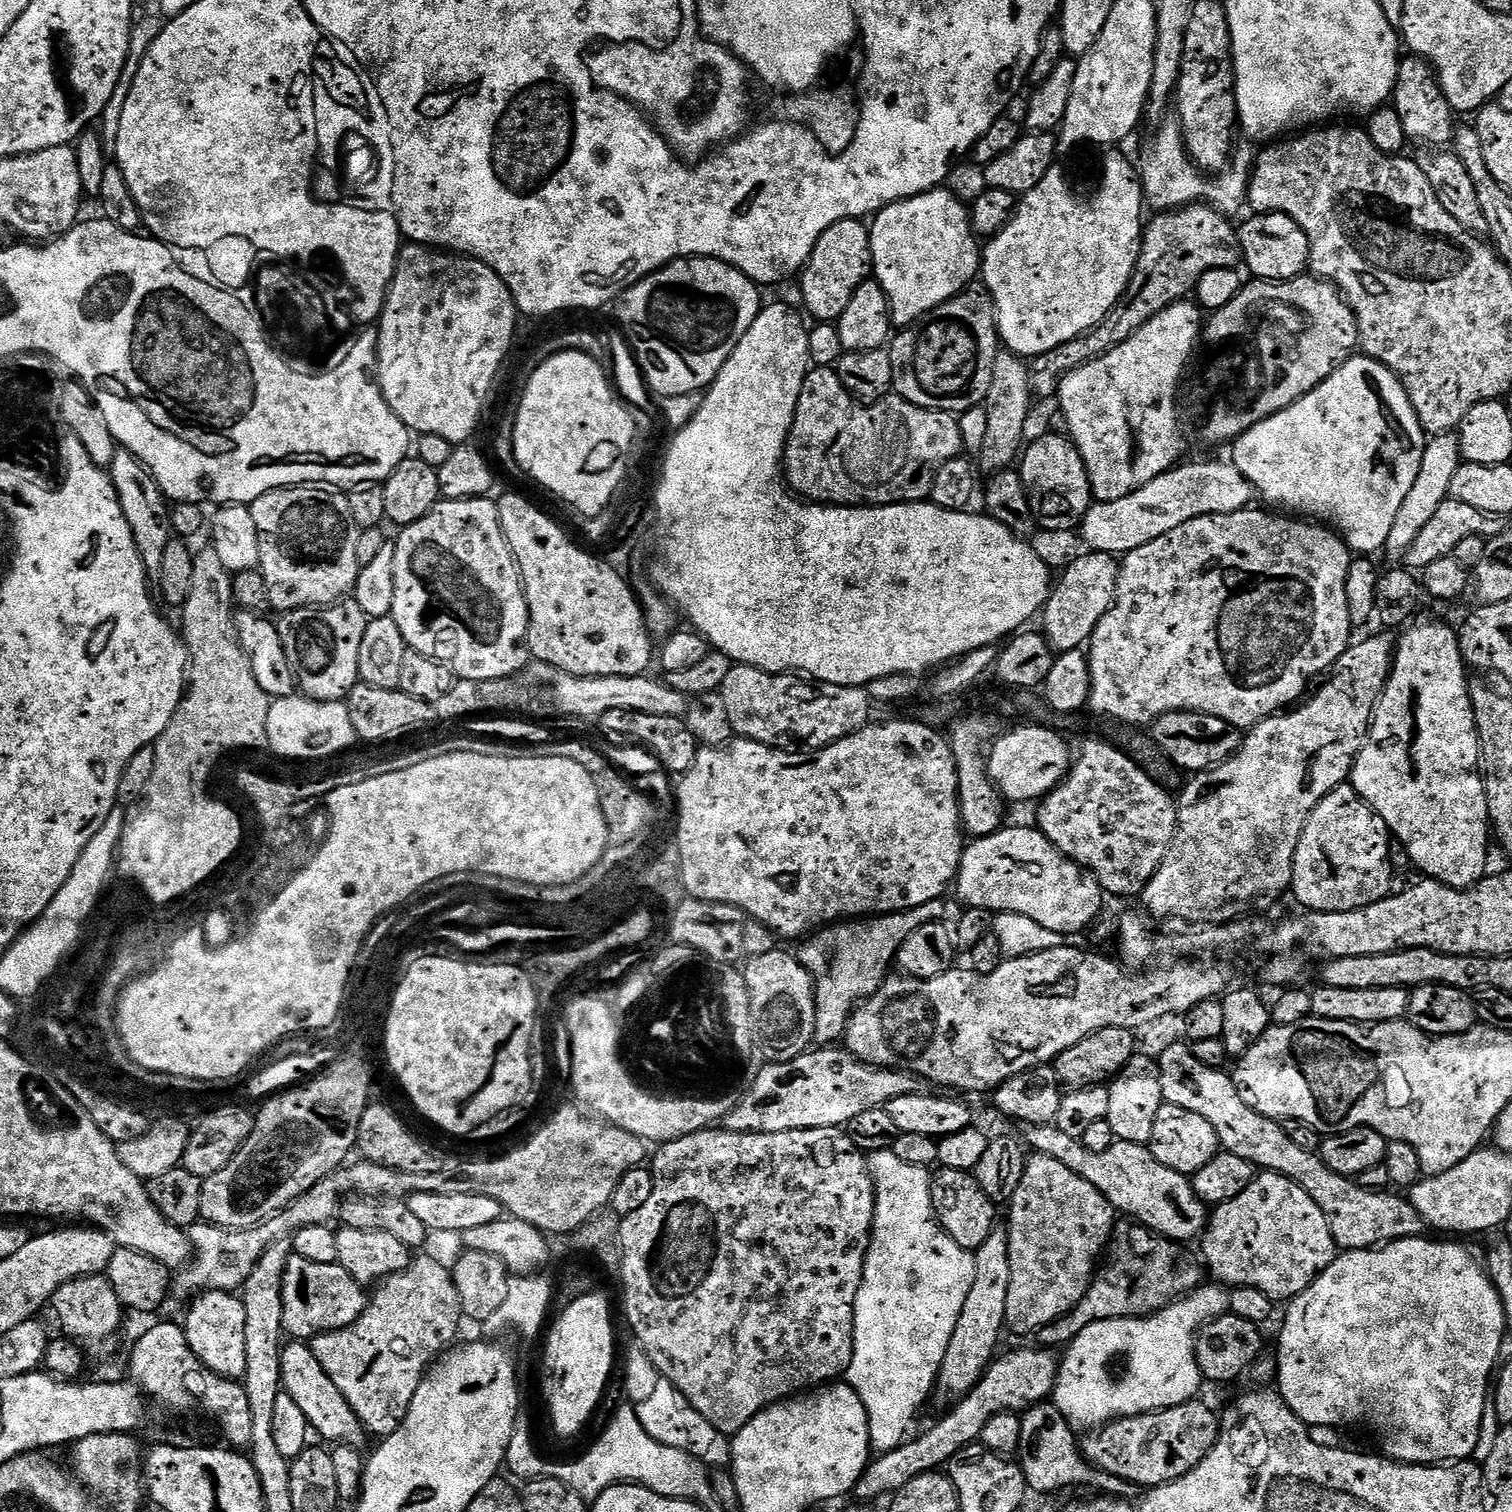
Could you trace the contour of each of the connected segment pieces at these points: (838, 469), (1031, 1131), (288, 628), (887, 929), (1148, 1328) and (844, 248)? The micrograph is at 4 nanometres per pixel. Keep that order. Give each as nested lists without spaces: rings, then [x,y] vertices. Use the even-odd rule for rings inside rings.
[[[813,367],[804,380],[796,417],[784,447],[782,476],[797,497],[814,504],[914,504],[931,497],[932,483],[938,470],[961,455],[963,446],[960,422],[953,413],[914,406],[895,394],[889,394],[875,404],[861,404],[848,393],[846,386],[842,386],[835,370]]]
[[[1055,1123],[1033,1124],[1025,1127],[1023,1132],[1023,1143],[1033,1153],[1055,1158],[1062,1162],[1062,1166],[1074,1170],[1078,1178],[1086,1178],[1090,1186],[1098,1189],[1112,1203],[1117,1213],[1173,1242],[1195,1241],[1203,1237],[1210,1212],[1198,1198],[1198,1194],[1194,1194],[1191,1179],[1178,1174],[1178,1170],[1170,1170],[1170,1166],[1162,1166],[1162,1162],[1158,1162],[1158,1158],[1154,1158],[1154,1154],[1145,1145],[1117,1139],[1106,1150],[1095,1152],[1086,1147],[1083,1140],[1062,1134]]]
[[[345,598],[319,608],[295,608],[283,613],[279,619],[276,624],[277,632],[281,636],[282,646],[285,648],[286,658],[289,659],[289,666],[293,670],[299,691],[309,700],[343,701],[360,680],[358,650],[362,650],[362,634],[366,634],[369,621],[362,606],[358,606],[354,598]]]
[[[938,899],[926,902],[926,906],[914,906],[905,912],[833,922],[799,941],[800,949],[794,952],[796,961],[812,975],[812,983],[816,986],[814,1040],[817,1045],[832,1046],[843,1037],[858,1005],[873,996],[888,979],[902,942],[906,942],[906,938],[910,938],[918,926],[945,919],[944,903],[943,899]]]
[[[1205,1282],[1152,1316],[1114,1318],[1086,1326],[1086,1330],[1079,1332],[1063,1353],[1060,1372],[1056,1376],[1056,1409],[1067,1418],[1073,1429],[1099,1430],[1123,1416],[1144,1416],[1147,1412],[1161,1412],[1164,1408],[1182,1406],[1197,1399],[1201,1395],[1202,1377],[1196,1357],[1196,1337],[1209,1320],[1229,1315],[1231,1306],[1232,1293],[1227,1287]],[[1115,1360],[1124,1360],[1124,1373],[1120,1377],[1112,1373]]]
[[[863,219],[843,220],[830,226],[818,238],[810,258],[799,273],[800,296],[804,299],[803,311],[816,322],[835,322],[846,310],[854,290],[873,275],[872,238],[870,228]]]

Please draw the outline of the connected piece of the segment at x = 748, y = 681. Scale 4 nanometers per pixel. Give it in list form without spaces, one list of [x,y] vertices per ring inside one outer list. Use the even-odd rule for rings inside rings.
[[[733,663],[719,694],[722,701],[726,702],[733,733],[746,740],[769,744],[771,748],[825,748],[827,744],[833,744],[836,740],[857,732],[870,720],[867,687],[851,688],[809,682],[796,674],[763,672],[745,664]]]

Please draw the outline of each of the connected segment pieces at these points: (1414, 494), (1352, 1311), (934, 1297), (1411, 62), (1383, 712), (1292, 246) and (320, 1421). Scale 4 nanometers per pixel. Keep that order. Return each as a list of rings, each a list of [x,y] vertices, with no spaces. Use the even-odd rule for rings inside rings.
[[[1436,434],[1425,443],[1422,454],[1422,466],[1418,466],[1418,478],[1414,478],[1414,486],[1410,494],[1406,494],[1406,502],[1402,502],[1402,510],[1398,510],[1398,518],[1394,518],[1394,526],[1390,526],[1390,538],[1384,543],[1383,551],[1396,558],[1403,558],[1414,544],[1414,538],[1422,534],[1422,526],[1434,518],[1438,506],[1449,499],[1450,482],[1454,482],[1454,474],[1460,469],[1460,437],[1456,434]]]
[[[1407,1236],[1405,1240],[1394,1240],[1390,1244],[1377,1246],[1375,1248],[1363,1248],[1362,1250],[1341,1251],[1334,1262],[1330,1262],[1330,1266],[1326,1266],[1326,1270],[1322,1270],[1322,1274],[1318,1274],[1318,1278],[1306,1290],[1302,1290],[1302,1294],[1298,1294],[1294,1299],[1287,1301],[1286,1308],[1288,1313],[1284,1316],[1284,1325],[1280,1328],[1280,1345],[1276,1348],[1276,1380],[1280,1397],[1283,1398],[1285,1404],[1288,1405],[1299,1420],[1308,1425],[1309,1429],[1316,1428],[1348,1428],[1351,1424],[1365,1424],[1370,1431],[1376,1432],[1378,1439],[1384,1443],[1382,1449],[1383,1455],[1389,1460],[1399,1460],[1401,1464],[1423,1464],[1425,1466],[1443,1466],[1449,1462],[1464,1462],[1476,1452],[1476,1447],[1480,1444],[1480,1423],[1484,1420],[1484,1408],[1490,1404],[1490,1381],[1493,1379],[1494,1373],[1498,1368],[1498,1361],[1501,1359],[1500,1347],[1504,1344],[1504,1331],[1506,1325],[1504,1323],[1504,1307],[1502,1306],[1502,1298],[1498,1294],[1495,1284],[1492,1283],[1491,1276],[1488,1275],[1485,1265],[1480,1264],[1463,1248],[1460,1244],[1451,1244],[1451,1239],[1436,1238],[1440,1240],[1428,1240],[1424,1236]]]
[[[891,1150],[887,1152],[874,1152],[868,1156],[868,1169],[872,1175],[872,1181],[876,1184],[876,1213],[874,1214],[874,1226],[872,1227],[872,1241],[866,1254],[864,1263],[864,1277],[860,1282],[860,1289],[856,1295],[854,1306],[854,1350],[852,1361],[846,1373],[846,1382],[862,1398],[862,1406],[866,1406],[868,1425],[870,1426],[870,1442],[872,1452],[876,1454],[894,1451],[909,1439],[913,1431],[912,1423],[920,1412],[920,1407],[928,1400],[928,1395],[933,1395],[936,1386],[936,1375],[940,1372],[942,1358],[946,1358],[946,1346],[950,1346],[950,1334],[954,1334],[954,1326],[958,1326],[958,1317],[962,1314],[962,1305],[966,1297],[970,1295],[970,1286],[974,1282],[975,1255],[969,1249],[960,1248],[950,1237],[940,1230],[940,1223],[932,1215],[932,1203],[930,1202],[930,1186],[932,1177],[929,1169],[909,1166],[902,1162]]]
[[[1411,54],[1405,55],[1403,59],[1401,59],[1398,78],[1396,79],[1396,89],[1392,91],[1390,104],[1391,107],[1396,109],[1398,118],[1402,118],[1402,130],[1406,130],[1409,141],[1415,142],[1415,140],[1417,140],[1418,143],[1424,144],[1420,146],[1432,146],[1428,144],[1448,146],[1453,143],[1458,127],[1458,121],[1456,121],[1457,117],[1454,115],[1450,102],[1442,90],[1440,81],[1436,79],[1435,68],[1433,68],[1427,60],[1423,60],[1422,57],[1413,56]]]
[[[1436,620],[1415,624],[1395,645],[1388,681],[1372,711],[1372,723],[1356,755],[1350,783],[1384,819],[1389,833],[1406,846],[1412,868],[1417,873],[1451,888],[1473,888],[1489,871],[1490,821],[1469,673],[1455,627],[1447,628]]]
[[[1261,212],[1249,215],[1249,220],[1239,225],[1240,254],[1243,267],[1248,267],[1257,280],[1293,280],[1309,271],[1310,244],[1302,226],[1281,212]]]
[[[288,1342],[283,1345],[281,1354],[281,1382],[283,1391],[298,1402],[302,1414],[306,1414],[308,1427],[324,1440],[333,1440],[333,1445],[348,1445],[352,1448],[363,1449],[366,1429],[364,1424],[354,1414],[350,1402],[342,1398],[342,1390],[330,1382],[326,1370],[314,1358],[311,1347],[304,1342]],[[292,1343],[292,1344],[289,1344]]]

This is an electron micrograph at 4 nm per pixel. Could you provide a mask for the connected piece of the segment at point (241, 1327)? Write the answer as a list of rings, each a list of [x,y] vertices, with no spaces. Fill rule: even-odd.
[[[202,1292],[191,1301],[182,1327],[190,1350],[214,1374],[226,1380],[243,1381],[246,1374],[246,1311],[239,1295],[231,1292]]]

